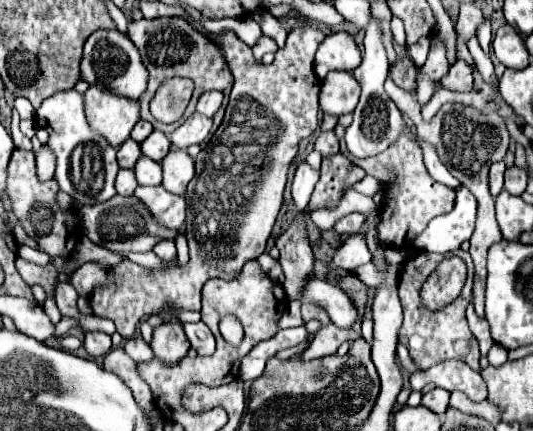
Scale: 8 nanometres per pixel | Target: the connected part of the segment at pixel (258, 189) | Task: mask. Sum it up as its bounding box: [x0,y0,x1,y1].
[89,25,323,339]

